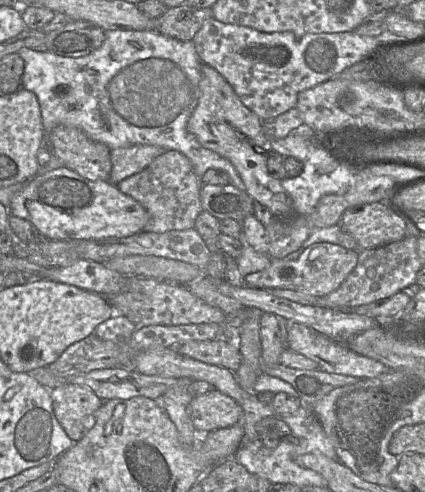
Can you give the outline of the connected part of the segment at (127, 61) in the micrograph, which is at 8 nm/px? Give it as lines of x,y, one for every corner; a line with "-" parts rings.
114,29
106,31
106,39
100,48
93,51
87,56
80,58
62,57
50,52
40,52
30,48
21,48
17,52
24,60
24,73
21,79
22,87
33,92
38,98
40,110
42,115
42,123
45,130
45,143
46,135
58,125
73,126
82,130
89,138
97,142
105,144
110,150
116,148
123,148
137,144
155,145
167,150
176,150
185,155
191,165
195,174
202,179
204,173
209,169
216,169
224,171
230,178
230,183
237,187
239,190
245,191
245,185
240,178
237,170
233,164
226,158
217,154
216,152
203,147
197,139
187,130
187,122
195,109
199,99
199,83
201,80
201,66
202,62
196,52
195,46
191,41
183,41
172,38
159,33
154,29
147,29
142,31
130,29

